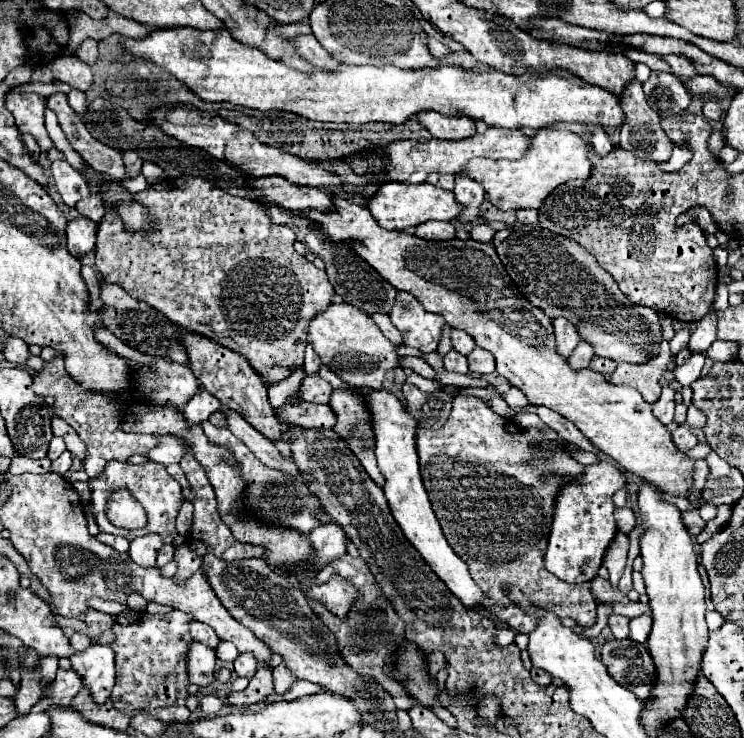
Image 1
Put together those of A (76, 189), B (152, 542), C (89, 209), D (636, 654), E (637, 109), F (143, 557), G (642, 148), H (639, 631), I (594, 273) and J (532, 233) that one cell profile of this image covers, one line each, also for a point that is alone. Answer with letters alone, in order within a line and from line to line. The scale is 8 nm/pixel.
A
B F
C
D
E G
H
I J

